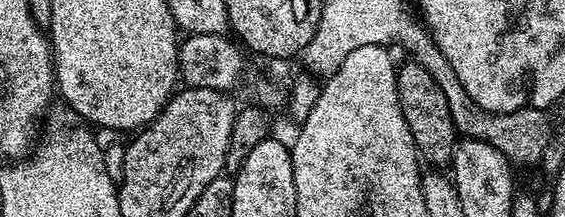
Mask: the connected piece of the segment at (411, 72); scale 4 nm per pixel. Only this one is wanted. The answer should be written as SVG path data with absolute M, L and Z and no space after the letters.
M413 61L397 68L398 72L398 100L404 121L414 138L414 145L418 148L421 158L430 163L449 164L454 157L456 132L454 122L448 113L448 101L444 93L440 93L440 85L424 69L424 65Z

